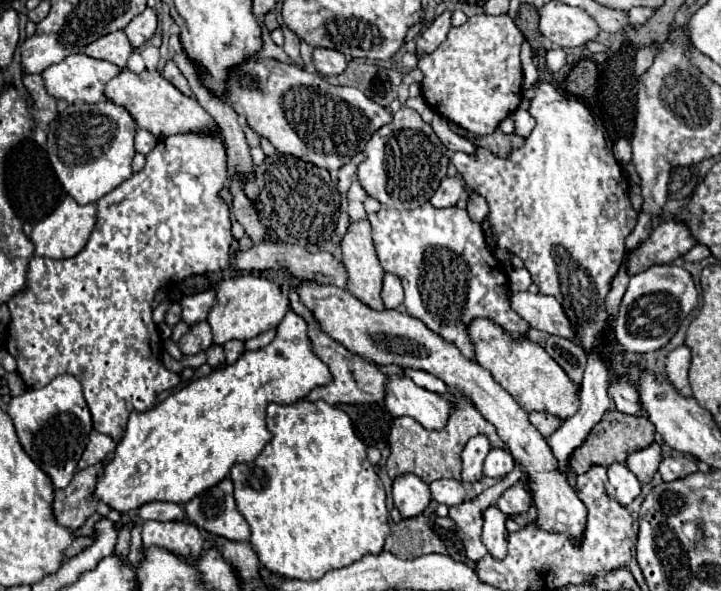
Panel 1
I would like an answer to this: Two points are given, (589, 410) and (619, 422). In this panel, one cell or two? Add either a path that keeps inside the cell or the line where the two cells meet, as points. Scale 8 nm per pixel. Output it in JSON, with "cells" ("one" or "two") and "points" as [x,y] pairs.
{"cells":"two","points":[[573,473],[570,465],[571,454],[575,451],[575,448],[582,446],[583,440],[590,436],[590,431],[600,423],[606,411],[612,408]]}

